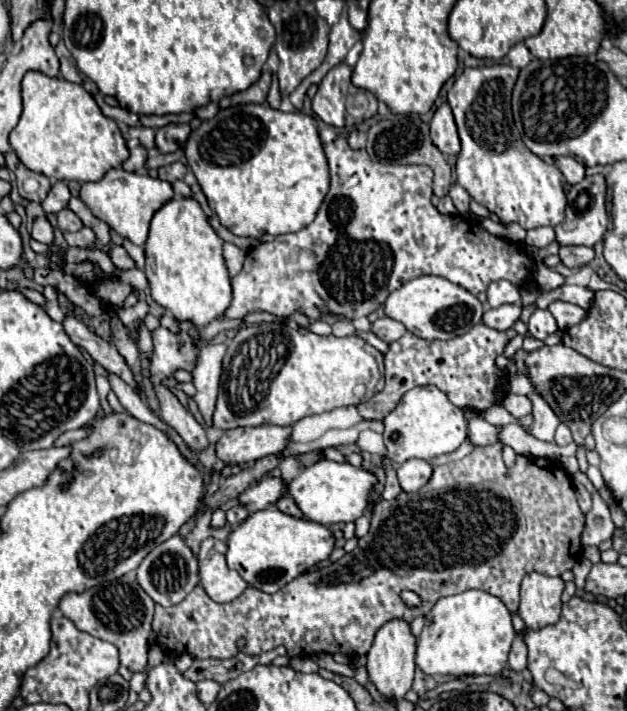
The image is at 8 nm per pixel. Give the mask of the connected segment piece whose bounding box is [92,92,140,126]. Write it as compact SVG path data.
M100 92L92 94L92 98L94 98L96 104L100 106L102 114L108 116L108 118L112 118L116 124L120 124L120 126L140 126L140 120L138 120L136 114L130 114L130 112L124 110L124 108L112 108L112 106L108 106L108 104L104 102L104 98L102 98Z

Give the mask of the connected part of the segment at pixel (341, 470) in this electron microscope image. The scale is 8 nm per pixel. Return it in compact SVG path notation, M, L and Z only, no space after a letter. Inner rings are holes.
M320 460L308 466L298 478L294 478L288 488L294 496L298 508L304 516L318 524L336 524L336 522L356 522L372 502L372 492L376 490L378 476L372 470L356 468L348 462L330 462Z

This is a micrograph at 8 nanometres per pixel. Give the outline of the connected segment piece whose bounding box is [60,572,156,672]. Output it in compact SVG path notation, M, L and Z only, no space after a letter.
M128 572L112 582L92 586L84 592L70 592L60 600L60 612L82 632L118 646L122 666L130 668L132 672L142 672L148 664L148 638L154 620L154 606L154 600L138 584L134 572Z

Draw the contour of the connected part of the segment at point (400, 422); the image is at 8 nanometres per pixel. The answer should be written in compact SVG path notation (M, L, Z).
M416 386L408 390L394 412L384 420L384 442L388 448L388 458L394 464L402 464L410 458L430 460L442 454L452 454L466 440L468 418L464 410L454 406L448 396L436 386Z

